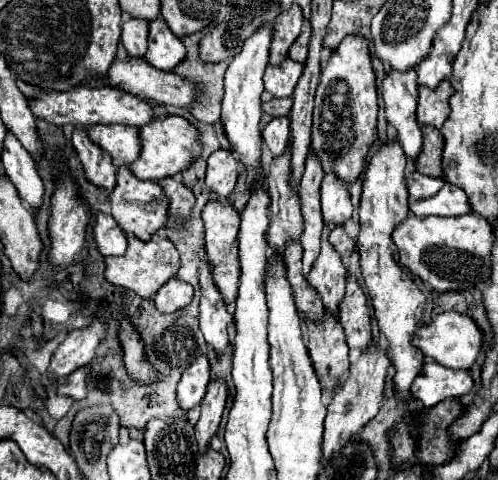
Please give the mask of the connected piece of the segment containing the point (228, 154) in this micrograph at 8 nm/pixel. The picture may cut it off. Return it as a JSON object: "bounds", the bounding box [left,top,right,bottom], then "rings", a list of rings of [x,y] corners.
{"bounds":[206,150,238,198],"rings":[[[216,150],[208,158],[208,170],[206,170],[206,186],[216,192],[220,198],[228,198],[228,194],[234,190],[238,178],[238,160],[232,150]]]}

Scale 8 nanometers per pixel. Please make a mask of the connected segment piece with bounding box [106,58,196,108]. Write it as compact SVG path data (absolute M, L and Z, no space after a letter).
M126 58L126 60L114 60L108 70L108 82L116 84L118 88L124 88L124 92L130 92L134 96L140 96L144 100L154 100L160 104L172 104L180 108L190 108L196 98L196 86L172 72L162 72L152 68L144 58Z

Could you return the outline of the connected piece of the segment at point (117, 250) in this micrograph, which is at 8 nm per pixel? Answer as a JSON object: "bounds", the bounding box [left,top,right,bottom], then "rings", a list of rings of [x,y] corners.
{"bounds":[94,216,126,256],"rings":[[[94,216],[94,240],[102,256],[120,256],[126,250],[126,234],[120,230],[112,216]]]}

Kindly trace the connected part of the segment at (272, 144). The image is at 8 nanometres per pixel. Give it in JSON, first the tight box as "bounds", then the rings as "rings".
{"bounds":[262,116,290,156],"rings":[[[288,116],[272,118],[266,124],[266,128],[262,130],[262,138],[264,138],[268,150],[272,152],[272,156],[280,156],[290,138],[290,118]]]}

